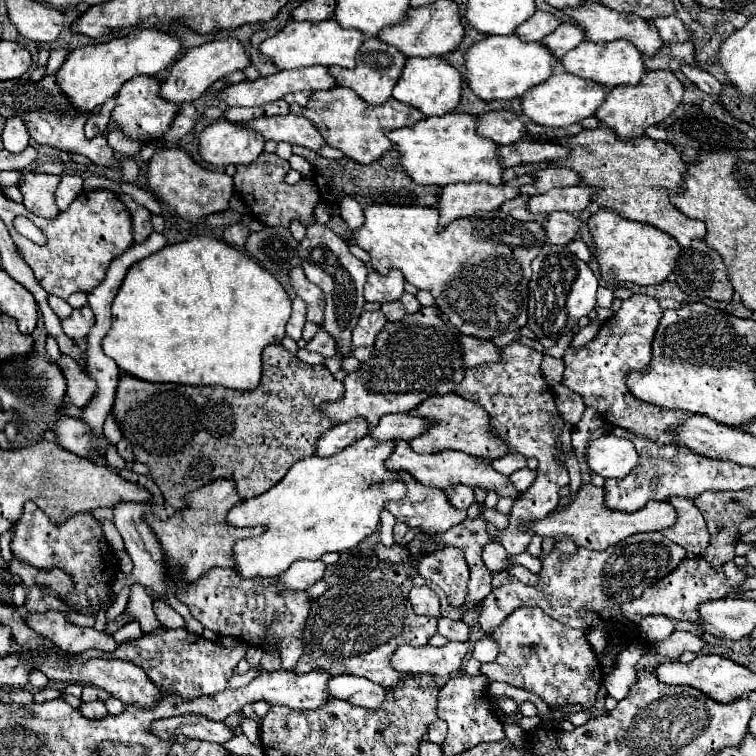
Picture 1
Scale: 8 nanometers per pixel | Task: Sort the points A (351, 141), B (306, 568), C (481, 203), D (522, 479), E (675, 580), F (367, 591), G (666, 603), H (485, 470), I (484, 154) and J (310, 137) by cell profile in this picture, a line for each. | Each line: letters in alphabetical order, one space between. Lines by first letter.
A
B
C
D
E G
F
H
I
J

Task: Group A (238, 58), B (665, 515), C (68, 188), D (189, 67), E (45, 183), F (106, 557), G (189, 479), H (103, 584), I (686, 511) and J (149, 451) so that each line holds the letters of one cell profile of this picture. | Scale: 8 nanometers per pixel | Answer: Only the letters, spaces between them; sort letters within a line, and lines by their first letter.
A D
B
C
E
F H
G J
I

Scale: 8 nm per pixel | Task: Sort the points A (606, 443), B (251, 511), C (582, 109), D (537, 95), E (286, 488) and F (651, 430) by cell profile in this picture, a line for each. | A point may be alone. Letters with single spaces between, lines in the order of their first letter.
A
B E
C D
F

